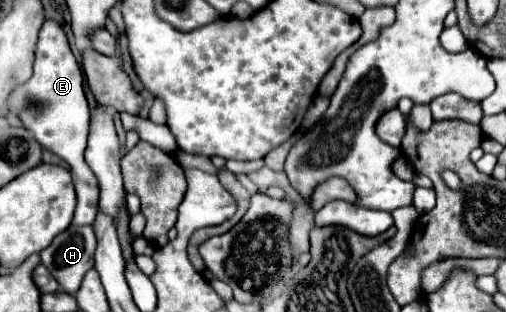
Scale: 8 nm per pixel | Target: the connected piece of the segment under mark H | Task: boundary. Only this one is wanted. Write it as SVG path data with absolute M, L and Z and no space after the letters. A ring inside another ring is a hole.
M69 227L41 251L41 263L61 283L61 291L75 295L83 275L93 267L95 253L93 227Z

